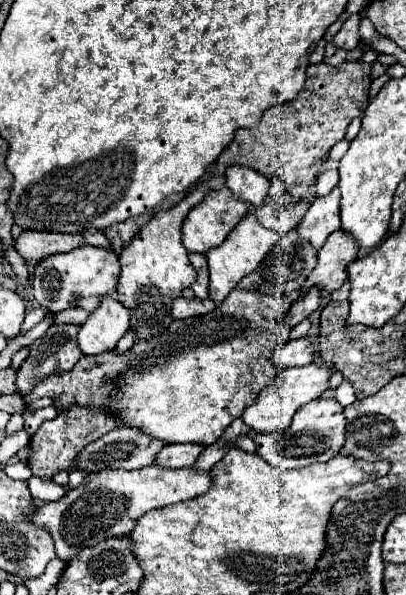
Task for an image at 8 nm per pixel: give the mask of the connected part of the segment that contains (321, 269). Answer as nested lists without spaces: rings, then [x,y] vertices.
[[[341,229],[327,237],[327,243],[319,249],[319,263],[313,273],[305,281],[305,289],[317,287],[321,291],[335,291],[347,281],[347,265],[355,261],[359,249],[355,249],[355,241],[347,237]]]

